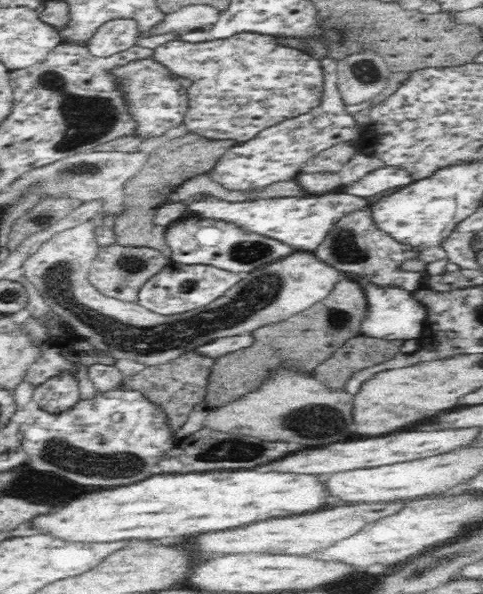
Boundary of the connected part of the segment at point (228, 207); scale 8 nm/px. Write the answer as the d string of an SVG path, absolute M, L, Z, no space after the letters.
M203 193L186 202L185 208L211 219L224 219L247 231L272 237L294 247L314 251L338 224L341 213L333 211L333 193L321 197L273 197L259 201L229 202Z

